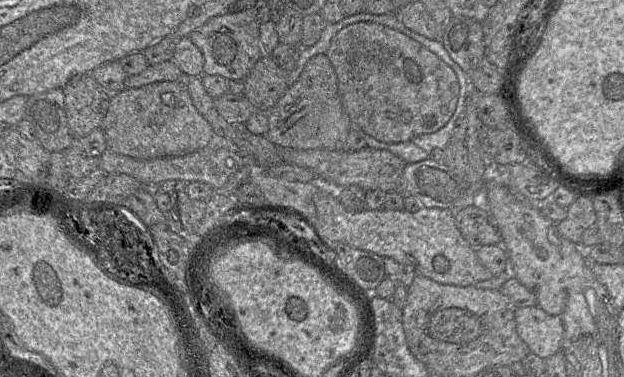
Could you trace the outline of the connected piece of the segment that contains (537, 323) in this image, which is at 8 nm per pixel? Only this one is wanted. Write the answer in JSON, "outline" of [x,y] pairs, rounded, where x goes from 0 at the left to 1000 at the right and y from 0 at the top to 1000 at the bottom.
{"outline":[[[862,812],[832,814],[825,820],[825,854],[849,936],[877,952],[897,934],[904,889],[897,838],[881,836]]]}

